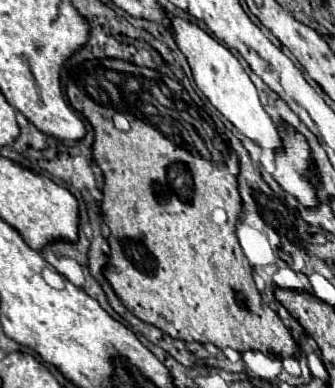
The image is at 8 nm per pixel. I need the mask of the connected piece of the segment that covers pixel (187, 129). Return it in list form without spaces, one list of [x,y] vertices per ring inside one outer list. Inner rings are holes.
[[[89,60],[83,62],[81,68],[95,68],[95,70],[81,70],[81,78],[79,74],[73,74],[67,82],[67,98],[71,102],[71,106],[81,112],[93,126],[95,130],[95,144],[93,144],[93,156],[97,166],[103,170],[105,176],[105,184],[103,184],[103,212],[105,212],[105,220],[111,228],[111,236],[109,236],[109,246],[111,246],[111,254],[109,254],[109,262],[105,266],[105,278],[109,280],[109,284],[113,286],[115,294],[121,298],[121,302],[125,304],[127,310],[131,310],[139,320],[149,322],[153,326],[157,326],[159,330],[163,330],[165,334],[169,334],[171,338],[183,340],[183,342],[199,342],[199,344],[215,344],[219,350],[223,348],[233,348],[237,352],[247,352],[247,350],[257,350],[263,352],[269,358],[287,358],[287,356],[295,356],[299,352],[299,344],[295,342],[295,338],[291,336],[291,332],[283,326],[281,318],[263,302],[259,290],[255,288],[253,282],[253,268],[249,264],[249,260],[245,258],[235,228],[239,222],[239,214],[241,214],[241,194],[237,188],[237,176],[239,176],[239,158],[235,154],[235,150],[229,146],[229,142],[217,132],[215,122],[211,120],[211,116],[199,108],[191,96],[185,92],[185,88],[169,78],[163,76],[155,70],[149,68],[139,68],[135,64],[123,62],[123,60]],[[121,112],[129,122],[131,122],[131,130],[129,132],[121,132],[113,126],[113,114]],[[215,208],[223,208],[227,212],[227,222],[225,224],[215,224],[211,220],[211,214]]]

